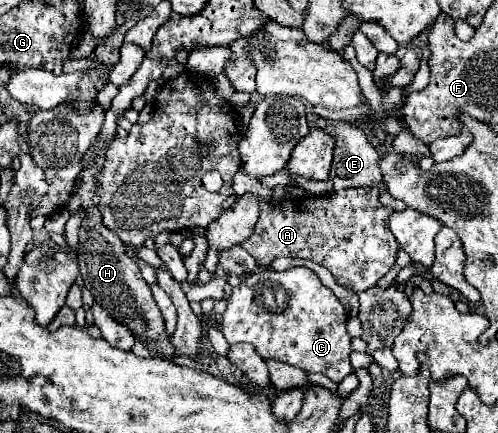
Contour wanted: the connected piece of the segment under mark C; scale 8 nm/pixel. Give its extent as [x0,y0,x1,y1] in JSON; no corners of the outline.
[219,266,353,384]

